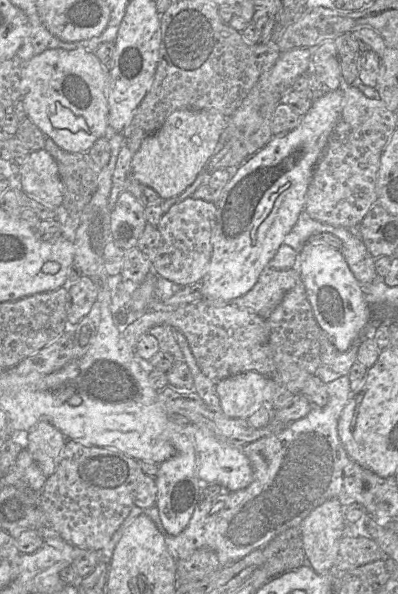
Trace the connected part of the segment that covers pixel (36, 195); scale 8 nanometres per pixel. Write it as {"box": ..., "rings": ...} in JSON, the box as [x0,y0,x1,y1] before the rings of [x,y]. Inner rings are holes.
{"box":[20,149,63,206],"rings":[[[46,149],[29,153],[20,166],[20,183],[30,197],[47,205],[61,206],[63,190],[58,166]]]}

